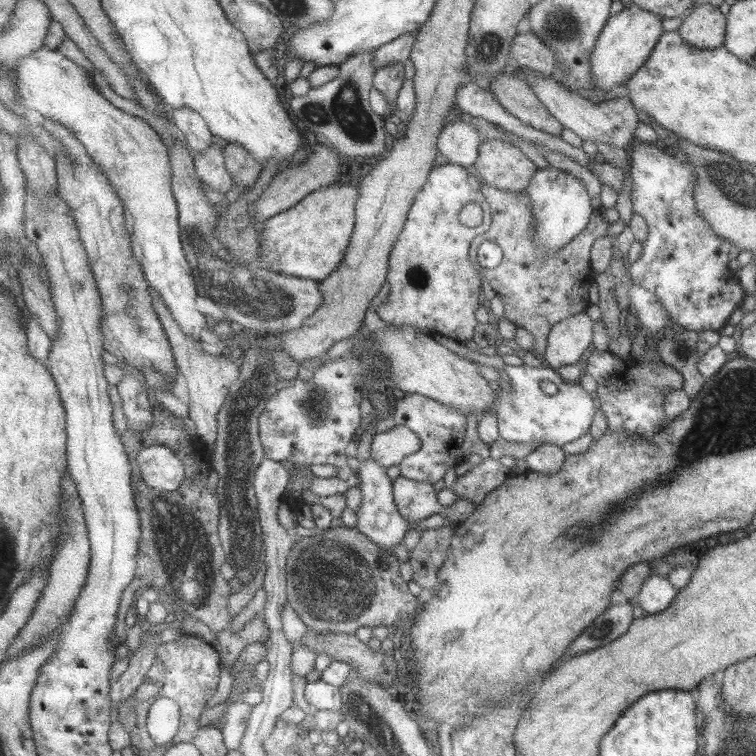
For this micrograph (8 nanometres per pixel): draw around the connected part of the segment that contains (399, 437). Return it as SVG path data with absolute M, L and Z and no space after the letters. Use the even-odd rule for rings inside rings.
M396 426L384 433L376 433L371 444L371 456L387 468L400 465L410 454L420 450L422 440L409 427Z

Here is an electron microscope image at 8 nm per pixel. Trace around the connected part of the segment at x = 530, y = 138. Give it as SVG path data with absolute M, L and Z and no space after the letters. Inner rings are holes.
M467 80L463 85L457 89L457 107L459 110L463 110L465 114L473 116L473 118L485 119L486 122L492 123L498 127L505 129L506 132L509 132L516 137L520 137L524 141L533 143L535 145L543 145L545 149L549 151L555 151L560 153L562 156L569 158L571 161L579 164L581 167L589 167L589 161L592 159L589 158L582 148L575 148L567 142L563 142L561 137L551 136L551 134L545 134L545 132L540 132L522 124L519 119L514 118L511 114L505 113L505 110L502 109L502 106L495 100L495 97L485 89L483 85L480 85L471 80Z

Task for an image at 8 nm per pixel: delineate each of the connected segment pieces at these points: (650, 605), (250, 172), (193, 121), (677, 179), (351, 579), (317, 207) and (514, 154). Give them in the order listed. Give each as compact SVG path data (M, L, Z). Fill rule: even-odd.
M648 576L643 581L641 590L637 594L637 606L647 615L653 615L666 610L673 598L677 596L676 589L662 576Z
M228 143L224 147L224 156L226 157L227 169L233 175L233 180L245 192L253 190L252 185L257 182L257 178L263 172L263 162L257 160L257 158L253 158L251 152L245 146L241 146L241 144Z
M189 107L172 108L172 112L174 123L185 136L189 148L203 154L213 146L215 136L201 114Z
M636 141L631 145L627 171L632 186L630 200L632 212L644 218L648 231L641 243L641 256L631 265L627 265L627 276L631 282L653 293L660 305L666 307L668 320L687 330L720 331L727 325L731 312L738 308L745 295L734 272L728 268L729 244L717 236L714 230L703 220L693 202L695 172L689 166L689 160L683 154L677 154L669 148L657 148L652 144Z
M357 526L355 527L335 527L324 530L322 535L311 535L309 537L303 537L297 541L293 547L288 558L288 585L287 585L287 603L294 609L297 616L302 619L308 629L317 633L334 633L334 634L347 634L355 635L355 632L361 627L378 627L383 626L386 628L395 627L399 622L405 620L415 619L418 615L415 615L415 611L421 603L417 600L417 597L411 594L409 590L409 584L403 580L401 576L401 570L399 570L399 561L397 555L390 551L388 548L384 548L380 544L377 544L372 538L369 538L366 534L363 534Z
M334 183L309 194L304 201L265 222L261 233L261 266L299 278L324 281L339 269L356 229L359 187Z
M489 137L481 143L479 157L471 170L487 186L519 192L528 186L537 169L519 148L505 140Z

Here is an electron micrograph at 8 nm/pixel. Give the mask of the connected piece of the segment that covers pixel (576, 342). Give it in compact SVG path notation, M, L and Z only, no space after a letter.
M585 309L552 324L542 353L545 365L555 370L558 366L577 364L579 356L591 343L593 324Z

